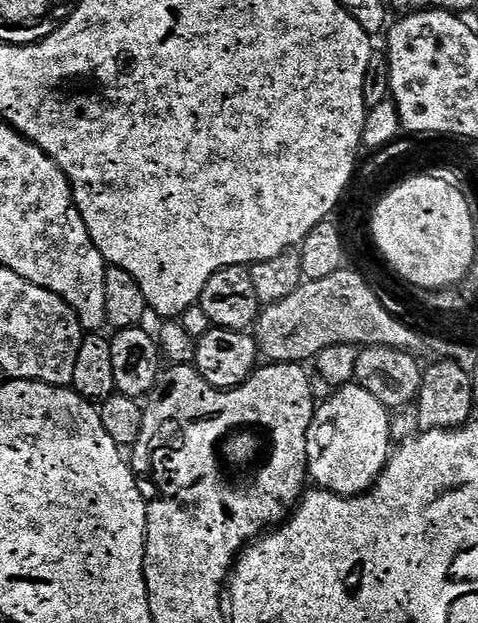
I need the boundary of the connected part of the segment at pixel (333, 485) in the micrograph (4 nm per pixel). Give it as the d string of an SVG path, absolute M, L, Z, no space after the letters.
M358 384L344 385L336 389L331 398L320 401L307 433L310 481L318 489L334 494L354 496L367 493L383 475L393 453L391 418L392 411Z

